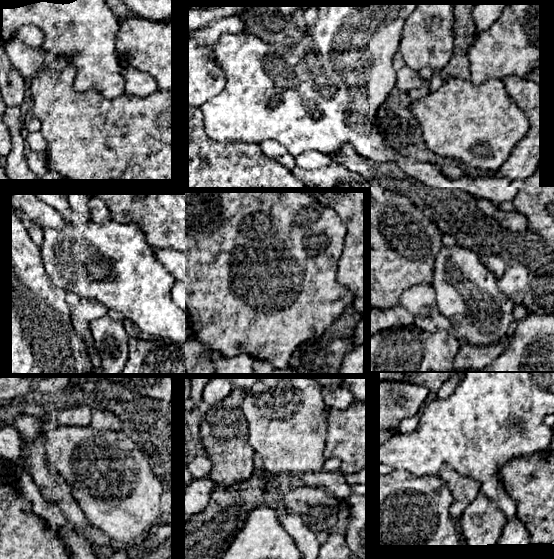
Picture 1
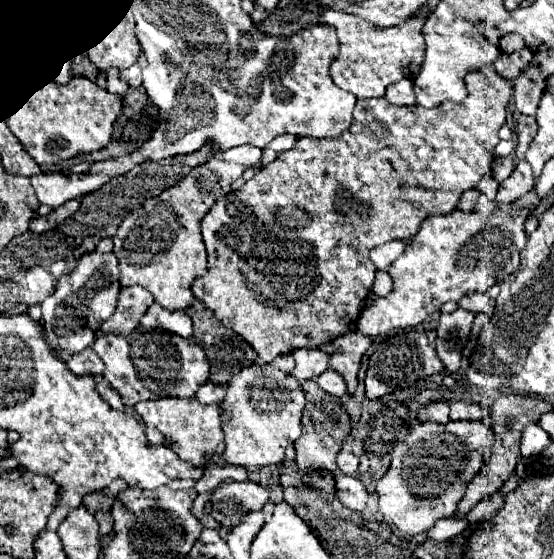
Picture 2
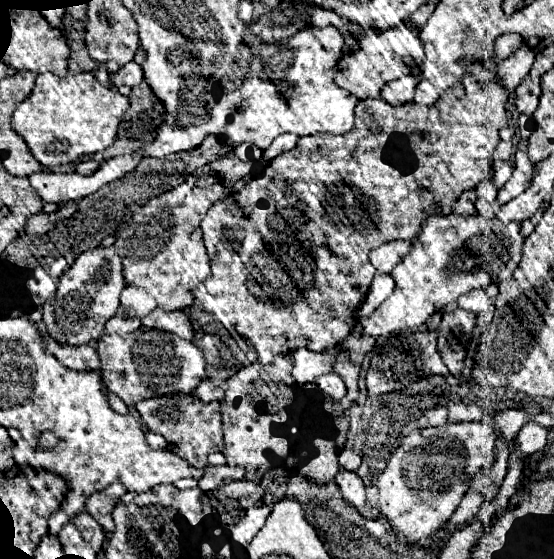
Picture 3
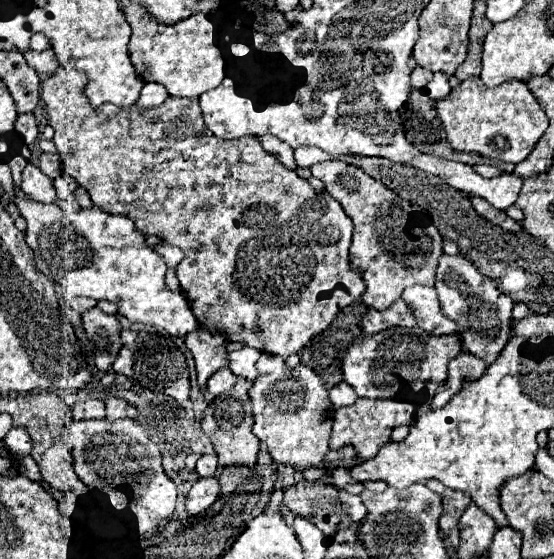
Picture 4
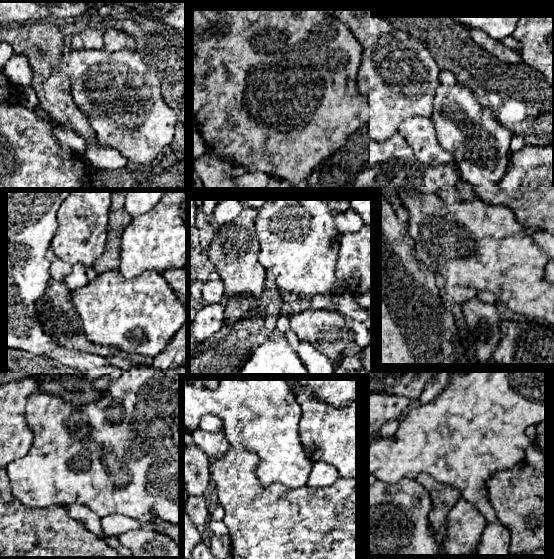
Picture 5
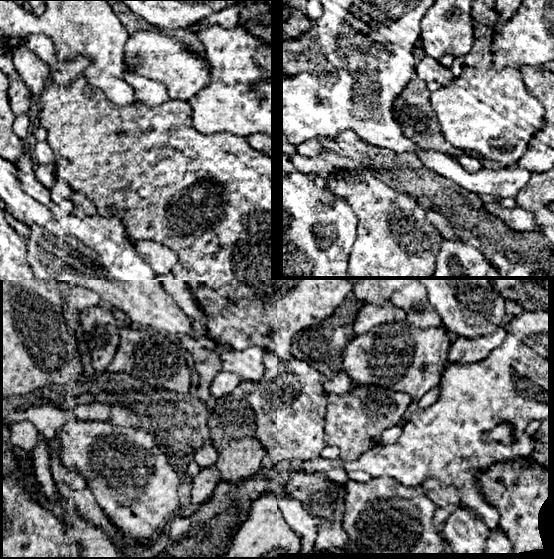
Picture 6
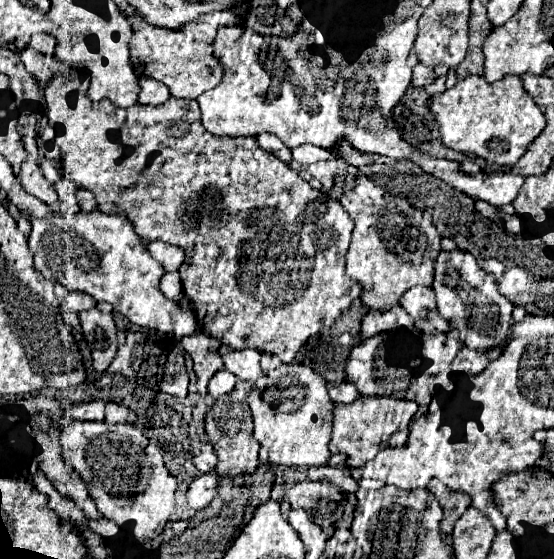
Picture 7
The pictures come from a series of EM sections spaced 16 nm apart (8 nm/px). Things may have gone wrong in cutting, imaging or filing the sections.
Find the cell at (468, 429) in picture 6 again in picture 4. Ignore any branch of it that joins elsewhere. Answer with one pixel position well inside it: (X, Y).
(488, 433)

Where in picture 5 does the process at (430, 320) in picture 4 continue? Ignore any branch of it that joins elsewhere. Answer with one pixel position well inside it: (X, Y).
(420, 132)

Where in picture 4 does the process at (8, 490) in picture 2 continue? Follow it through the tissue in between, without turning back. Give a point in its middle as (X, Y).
(547, 515)

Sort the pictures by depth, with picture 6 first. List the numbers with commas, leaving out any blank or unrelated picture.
6, 3, 1, 7, 2, 5, 4

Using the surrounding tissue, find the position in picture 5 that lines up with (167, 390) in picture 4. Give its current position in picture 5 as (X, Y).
(166, 19)

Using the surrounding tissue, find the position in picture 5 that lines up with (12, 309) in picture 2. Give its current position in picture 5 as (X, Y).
(539, 140)

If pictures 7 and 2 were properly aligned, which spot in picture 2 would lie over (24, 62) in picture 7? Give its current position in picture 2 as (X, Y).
(529, 62)

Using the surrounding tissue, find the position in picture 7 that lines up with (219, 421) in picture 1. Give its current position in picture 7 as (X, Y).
(224, 415)

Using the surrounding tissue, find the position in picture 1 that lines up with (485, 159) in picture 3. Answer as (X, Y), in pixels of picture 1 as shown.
(54, 151)

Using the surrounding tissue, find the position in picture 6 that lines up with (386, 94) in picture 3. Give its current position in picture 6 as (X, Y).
(161, 95)

